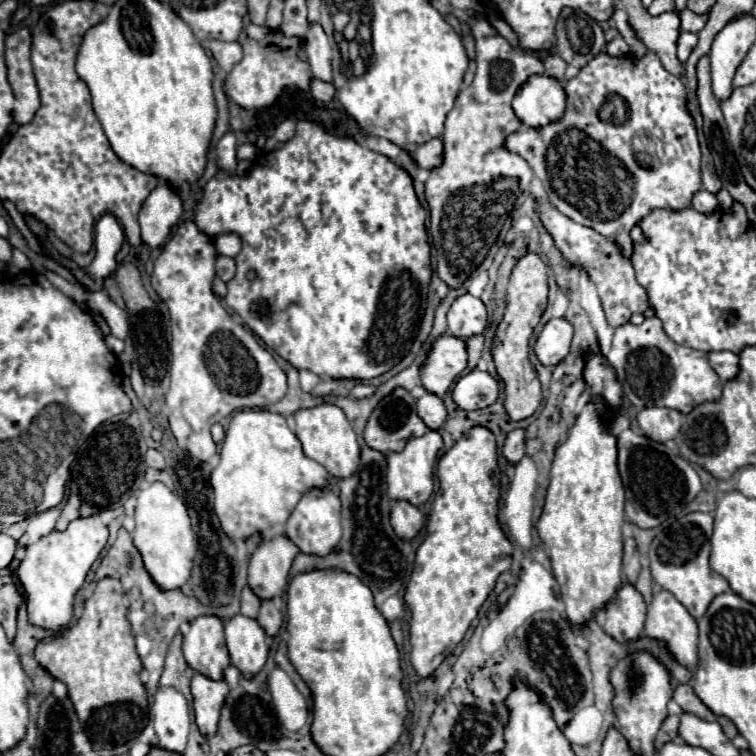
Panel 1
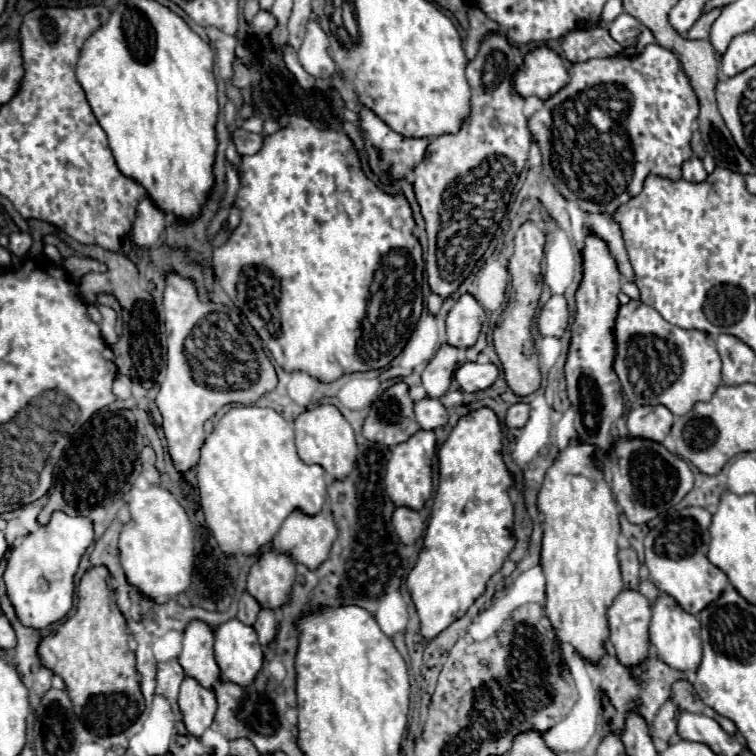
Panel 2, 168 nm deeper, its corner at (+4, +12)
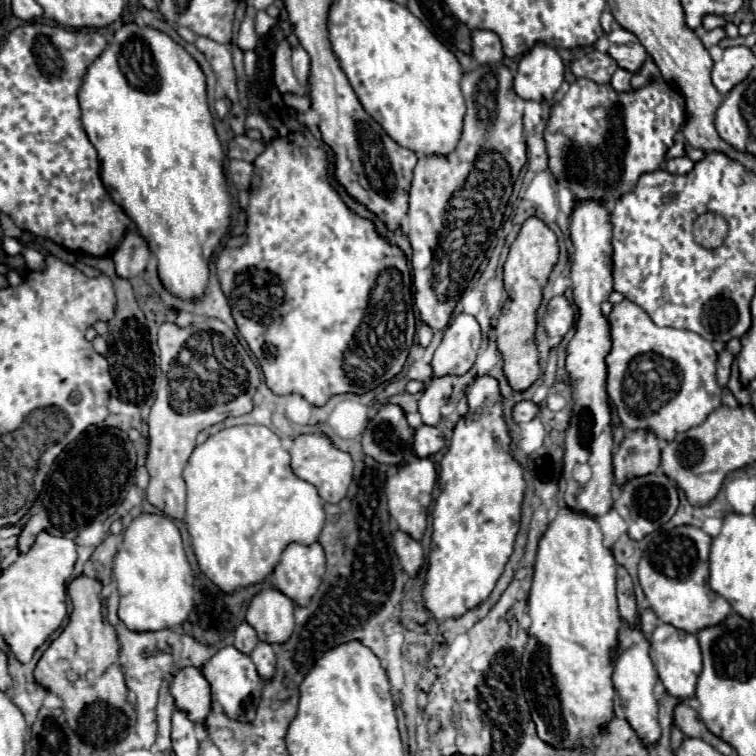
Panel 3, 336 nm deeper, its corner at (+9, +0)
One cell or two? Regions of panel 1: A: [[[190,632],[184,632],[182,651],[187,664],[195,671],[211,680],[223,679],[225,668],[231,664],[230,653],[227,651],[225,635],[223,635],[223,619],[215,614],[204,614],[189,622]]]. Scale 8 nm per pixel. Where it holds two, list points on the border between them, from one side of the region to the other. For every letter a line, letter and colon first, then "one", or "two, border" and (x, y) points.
A: one

